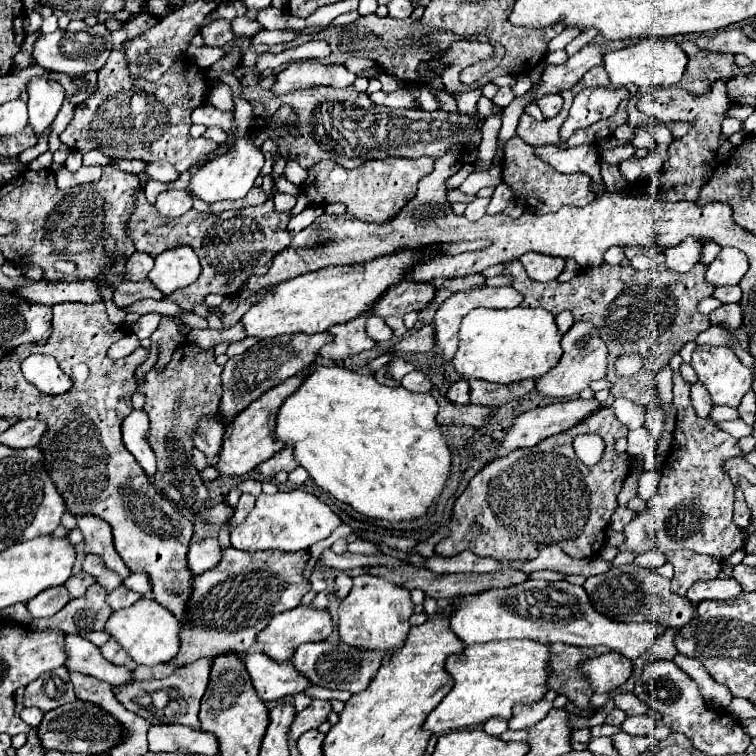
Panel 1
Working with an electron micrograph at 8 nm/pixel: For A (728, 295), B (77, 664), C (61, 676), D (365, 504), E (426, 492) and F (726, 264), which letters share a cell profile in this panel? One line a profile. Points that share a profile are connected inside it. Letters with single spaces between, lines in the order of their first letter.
A
B
C
D E
F

